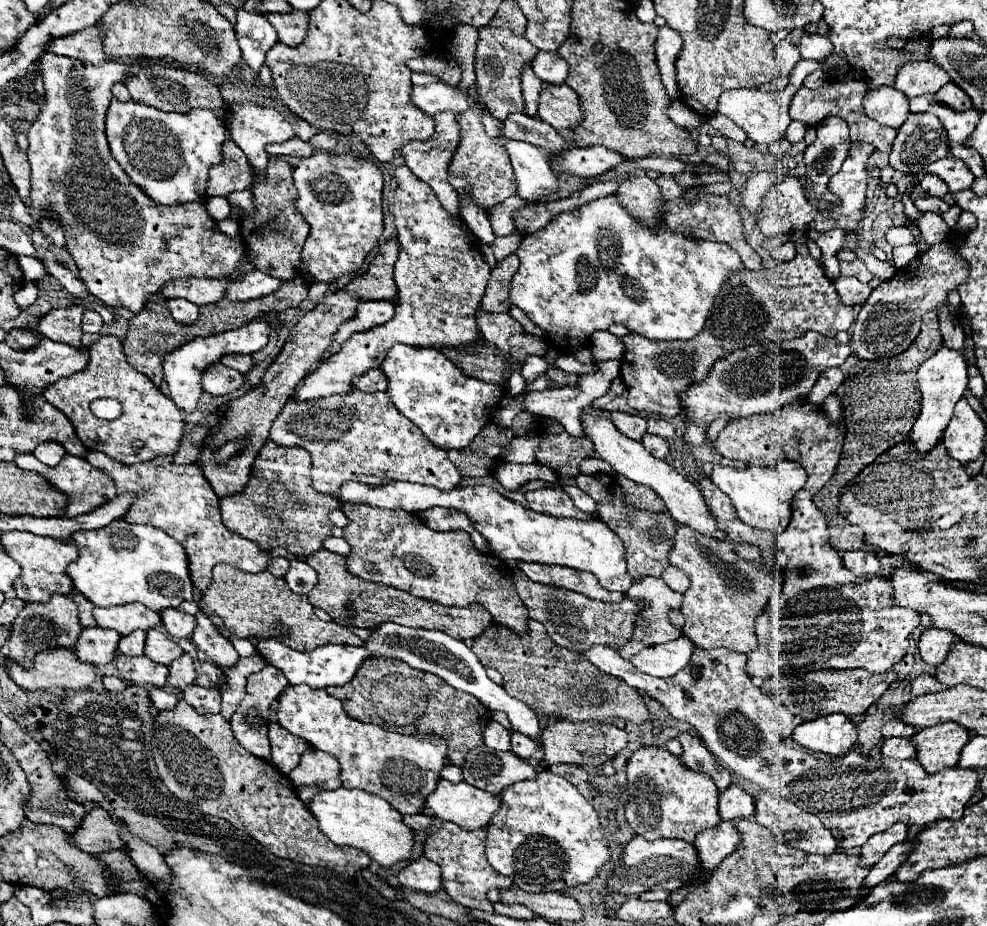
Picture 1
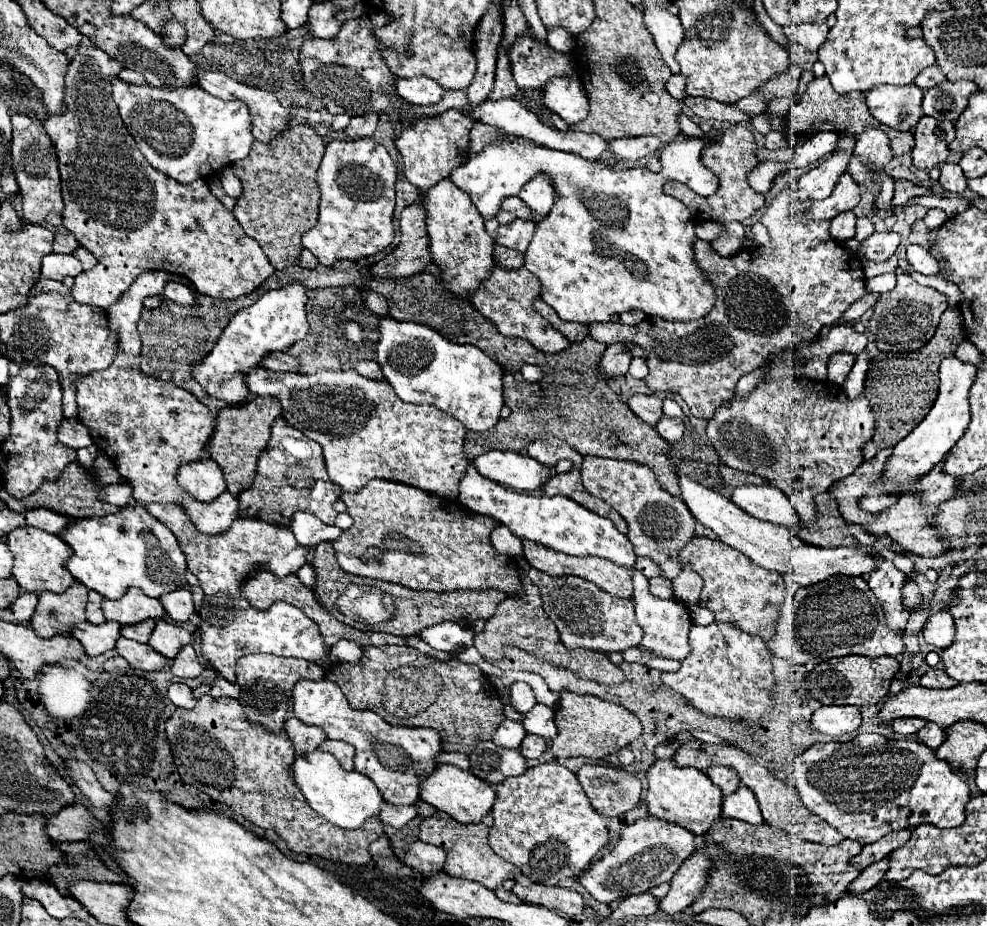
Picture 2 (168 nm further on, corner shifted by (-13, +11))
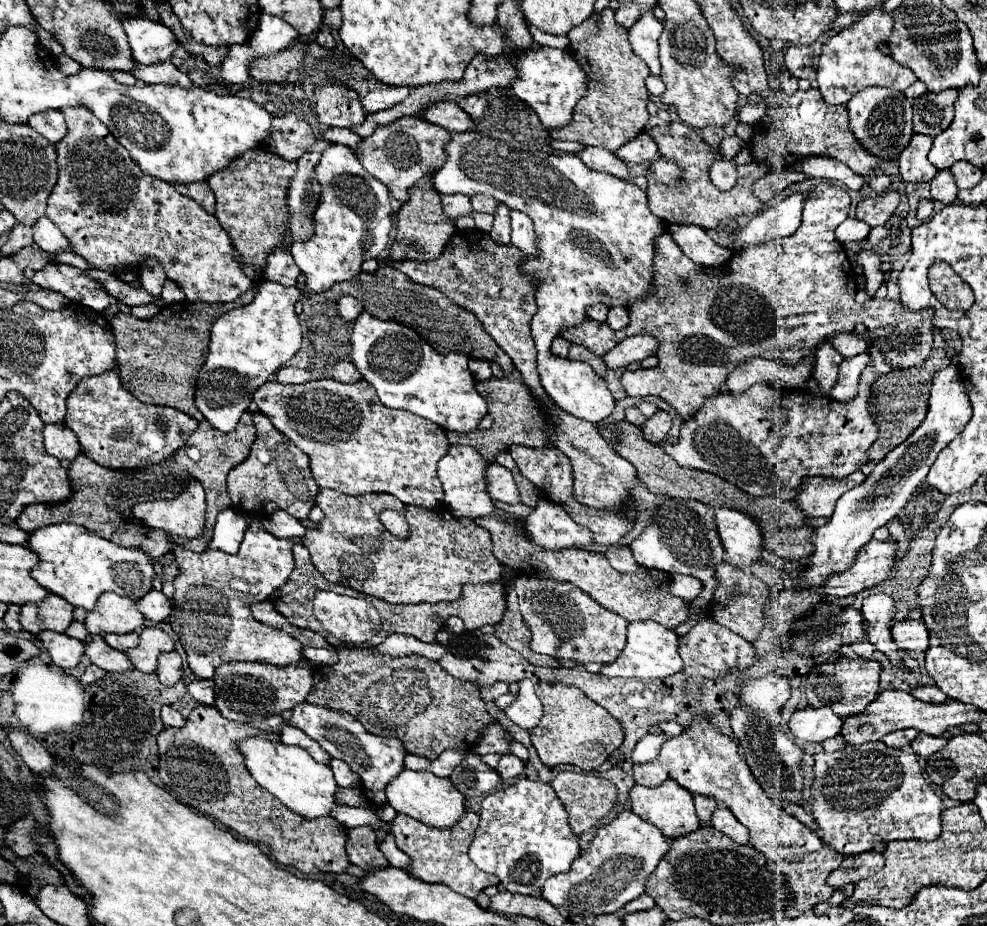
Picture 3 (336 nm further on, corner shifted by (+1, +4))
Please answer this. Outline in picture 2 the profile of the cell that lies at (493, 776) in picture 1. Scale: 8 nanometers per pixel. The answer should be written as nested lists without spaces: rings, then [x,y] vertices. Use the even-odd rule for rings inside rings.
[[[482,741],[470,755],[470,771],[482,781],[498,785],[508,777],[522,775],[526,771],[526,759],[518,749],[502,749],[492,741]]]

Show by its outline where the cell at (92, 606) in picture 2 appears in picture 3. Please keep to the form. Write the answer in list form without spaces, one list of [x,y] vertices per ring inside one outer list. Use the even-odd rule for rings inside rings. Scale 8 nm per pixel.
[[[76,608],[74,610],[74,620],[68,626],[66,634],[72,636],[72,638],[78,638],[78,640],[88,640],[90,638],[90,632],[84,626],[84,618],[86,618],[86,610],[84,608]]]

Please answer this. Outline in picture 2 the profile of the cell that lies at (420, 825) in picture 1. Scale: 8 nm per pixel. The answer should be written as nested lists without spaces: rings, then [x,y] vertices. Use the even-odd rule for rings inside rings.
[[[382,803],[380,815],[378,819],[394,829],[402,829],[410,819],[414,819],[418,815],[418,807],[416,805],[390,805],[390,803]]]

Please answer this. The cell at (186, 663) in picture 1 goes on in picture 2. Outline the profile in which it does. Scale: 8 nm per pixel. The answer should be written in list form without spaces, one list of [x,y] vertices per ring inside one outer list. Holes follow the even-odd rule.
[[[186,645],[178,651],[176,659],[172,661],[172,673],[178,677],[198,677],[202,673],[202,665],[200,665],[192,645]]]

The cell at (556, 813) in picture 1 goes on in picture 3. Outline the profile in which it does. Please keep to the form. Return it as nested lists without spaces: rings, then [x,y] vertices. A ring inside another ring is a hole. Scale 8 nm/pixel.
[[[520,778],[516,784],[510,784],[498,792],[488,794],[480,806],[482,806],[480,824],[478,824],[474,842],[470,844],[470,858],[480,870],[498,876],[500,884],[508,892],[540,896],[544,882],[550,876],[568,872],[570,864],[580,856],[580,844],[578,844],[580,838],[572,832],[568,824],[568,812],[550,784]]]

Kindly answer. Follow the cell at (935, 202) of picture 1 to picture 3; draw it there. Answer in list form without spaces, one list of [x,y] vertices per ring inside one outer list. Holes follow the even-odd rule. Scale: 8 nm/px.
[[[888,190],[876,196],[868,196],[858,202],[856,218],[866,222],[868,226],[884,226],[884,222],[892,216],[892,212],[900,204],[900,192]]]

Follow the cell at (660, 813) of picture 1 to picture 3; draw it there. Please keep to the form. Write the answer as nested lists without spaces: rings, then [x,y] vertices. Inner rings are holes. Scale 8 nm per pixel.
[[[666,780],[660,786],[648,788],[648,786],[634,786],[630,790],[630,802],[632,802],[632,812],[638,814],[642,820],[658,826],[664,836],[668,838],[678,838],[686,836],[692,830],[700,828],[700,820],[694,810],[694,798],[688,790],[684,790],[676,780]]]

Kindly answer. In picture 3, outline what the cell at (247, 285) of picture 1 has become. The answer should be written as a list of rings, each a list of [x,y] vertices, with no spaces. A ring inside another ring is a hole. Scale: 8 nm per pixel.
[[[82,104],[68,106],[68,108],[62,110],[62,114],[64,114],[66,124],[68,124],[68,134],[56,144],[56,152],[58,152],[58,182],[56,182],[56,186],[54,186],[54,190],[52,190],[50,198],[48,198],[46,216],[48,216],[48,218],[60,228],[60,232],[68,238],[68,242],[70,242],[70,246],[72,246],[72,250],[74,250],[76,254],[80,254],[90,266],[94,266],[94,268],[98,268],[98,270],[104,270],[104,272],[108,272],[108,274],[112,274],[112,276],[114,276],[120,268],[130,268],[130,266],[136,268],[136,272],[140,272],[140,266],[142,266],[146,260],[154,258],[154,260],[164,268],[166,276],[168,276],[170,280],[174,280],[174,282],[184,290],[188,302],[210,302],[210,304],[212,304],[212,302],[234,302],[238,296],[242,296],[242,294],[252,286],[252,280],[248,282],[248,276],[244,274],[242,266],[236,262],[236,258],[234,258],[234,254],[232,254],[234,248],[232,248],[232,244],[230,244],[228,232],[224,232],[224,228],[220,226],[220,222],[216,220],[214,214],[210,214],[210,212],[206,212],[204,208],[200,208],[198,204],[194,204],[194,200],[190,200],[188,196],[180,194],[172,184],[164,184],[162,180],[156,180],[154,176],[148,176],[148,174],[140,172],[140,168],[136,166],[136,162],[128,156],[128,150],[108,132],[108,128],[106,128],[86,106],[82,106]]]

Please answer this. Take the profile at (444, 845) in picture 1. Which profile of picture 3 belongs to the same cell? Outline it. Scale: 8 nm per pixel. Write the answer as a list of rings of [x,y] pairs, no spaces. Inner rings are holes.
[[[468,810],[464,814],[464,818],[460,820],[460,824],[456,824],[456,828],[446,828],[446,830],[430,828],[430,826],[426,826],[418,820],[412,820],[410,816],[404,816],[404,814],[396,814],[396,818],[392,822],[392,834],[396,838],[398,848],[412,858],[410,874],[420,878],[422,882],[446,884],[454,892],[468,896],[468,898],[476,898],[476,894],[482,892],[486,886],[500,884],[500,880],[494,874],[482,872],[468,858],[468,846],[474,840],[476,828],[478,828],[478,814],[472,810]]]

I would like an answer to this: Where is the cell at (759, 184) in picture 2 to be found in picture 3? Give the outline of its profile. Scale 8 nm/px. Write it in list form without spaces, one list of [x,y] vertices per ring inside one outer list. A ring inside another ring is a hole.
[[[786,168],[782,172],[768,172],[764,178],[756,180],[752,184],[752,192],[754,196],[760,200],[760,202],[768,202],[772,200],[780,190],[784,190],[786,186],[790,186],[792,182],[800,182],[804,180],[806,176],[798,170],[792,170],[792,168]]]

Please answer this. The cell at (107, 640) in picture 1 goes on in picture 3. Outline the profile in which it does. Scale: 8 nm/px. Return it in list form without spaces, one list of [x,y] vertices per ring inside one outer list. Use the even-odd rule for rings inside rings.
[[[52,630],[42,632],[40,640],[42,640],[44,648],[50,652],[52,662],[64,670],[76,668],[80,664],[80,658],[84,656],[84,648],[86,648],[84,640],[70,638],[66,634],[52,632]]]

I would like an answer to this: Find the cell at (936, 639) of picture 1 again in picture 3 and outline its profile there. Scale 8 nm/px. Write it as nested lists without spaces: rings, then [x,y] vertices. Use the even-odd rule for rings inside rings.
[[[902,620],[892,626],[892,638],[900,650],[926,652],[928,650],[928,630],[924,620]]]

